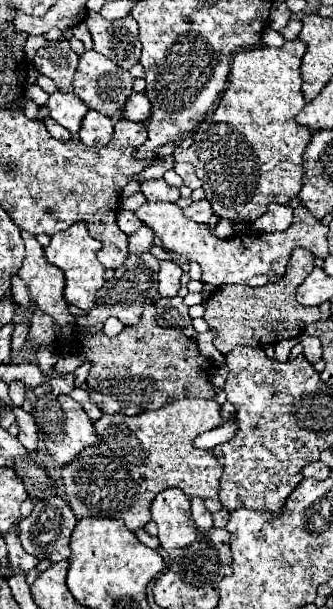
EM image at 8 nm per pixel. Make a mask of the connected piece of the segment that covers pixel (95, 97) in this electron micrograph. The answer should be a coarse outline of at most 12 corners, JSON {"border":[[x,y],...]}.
{"border":[[90,49],[80,55],[74,93],[120,119],[134,77]]}

